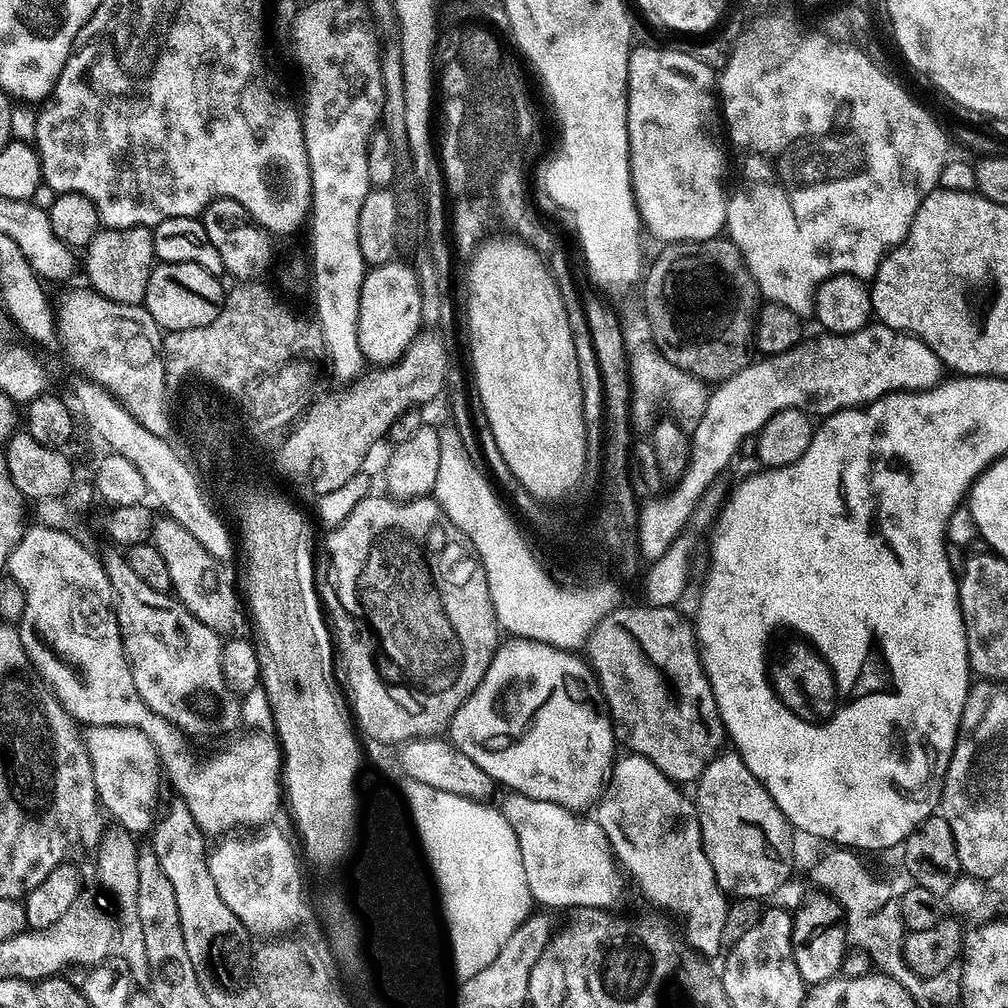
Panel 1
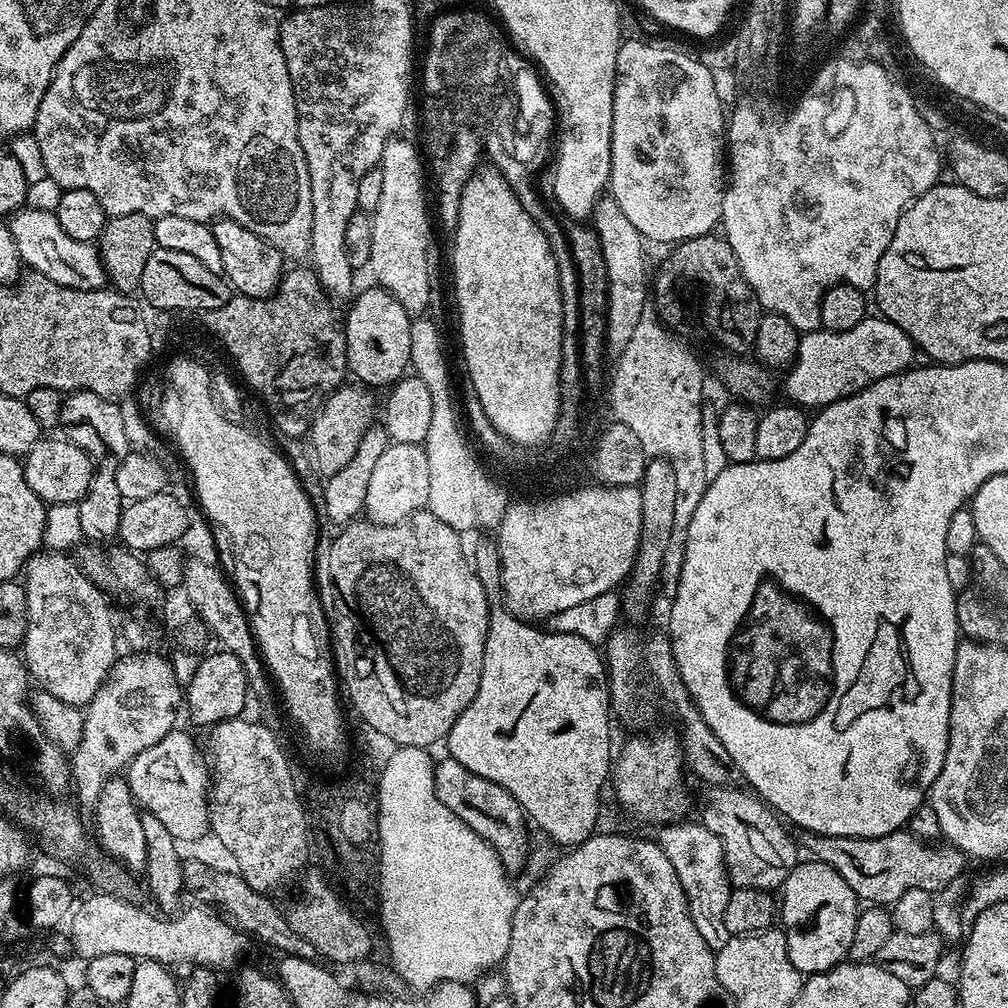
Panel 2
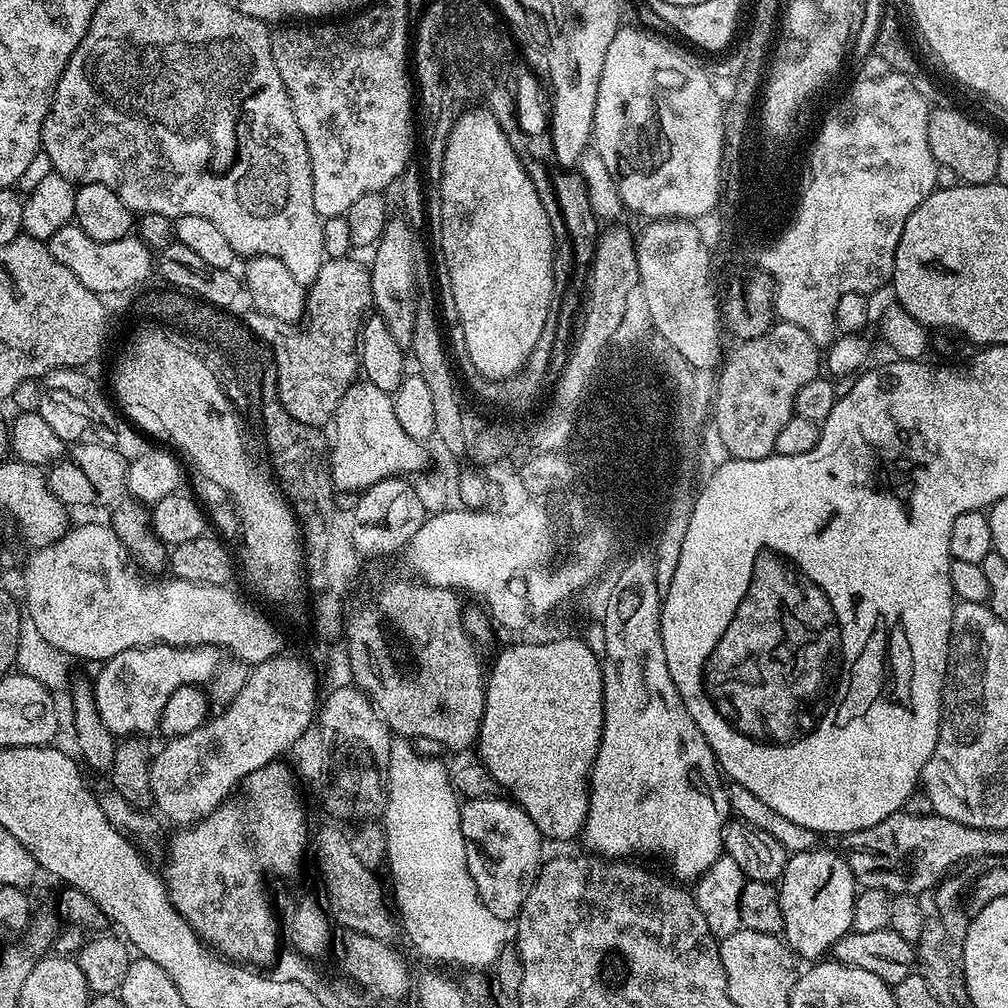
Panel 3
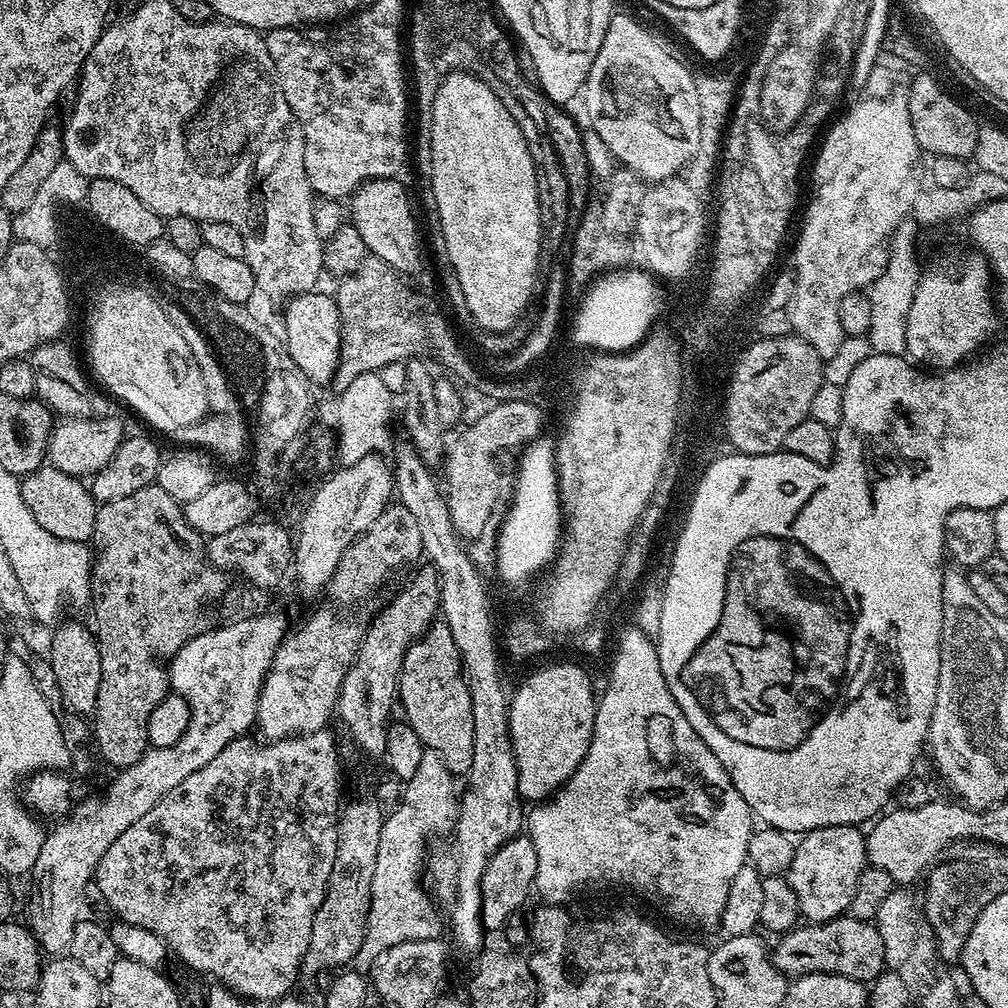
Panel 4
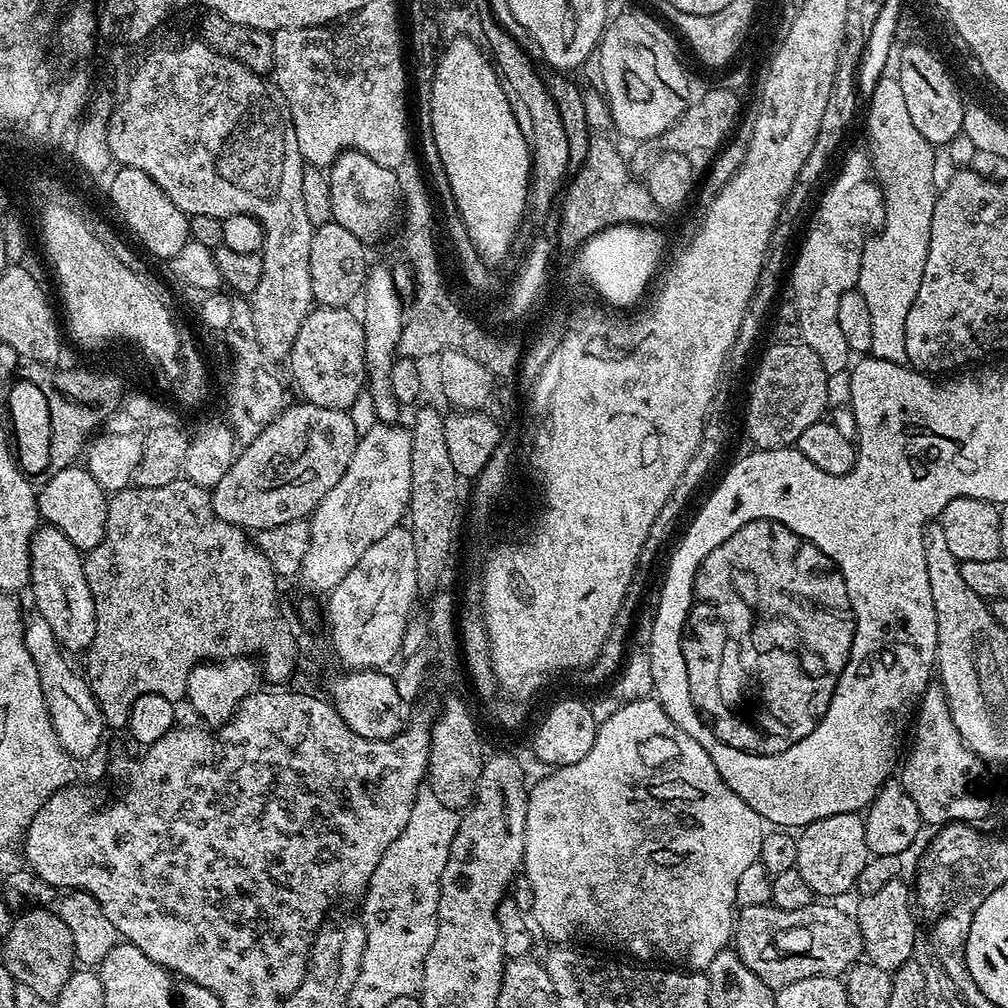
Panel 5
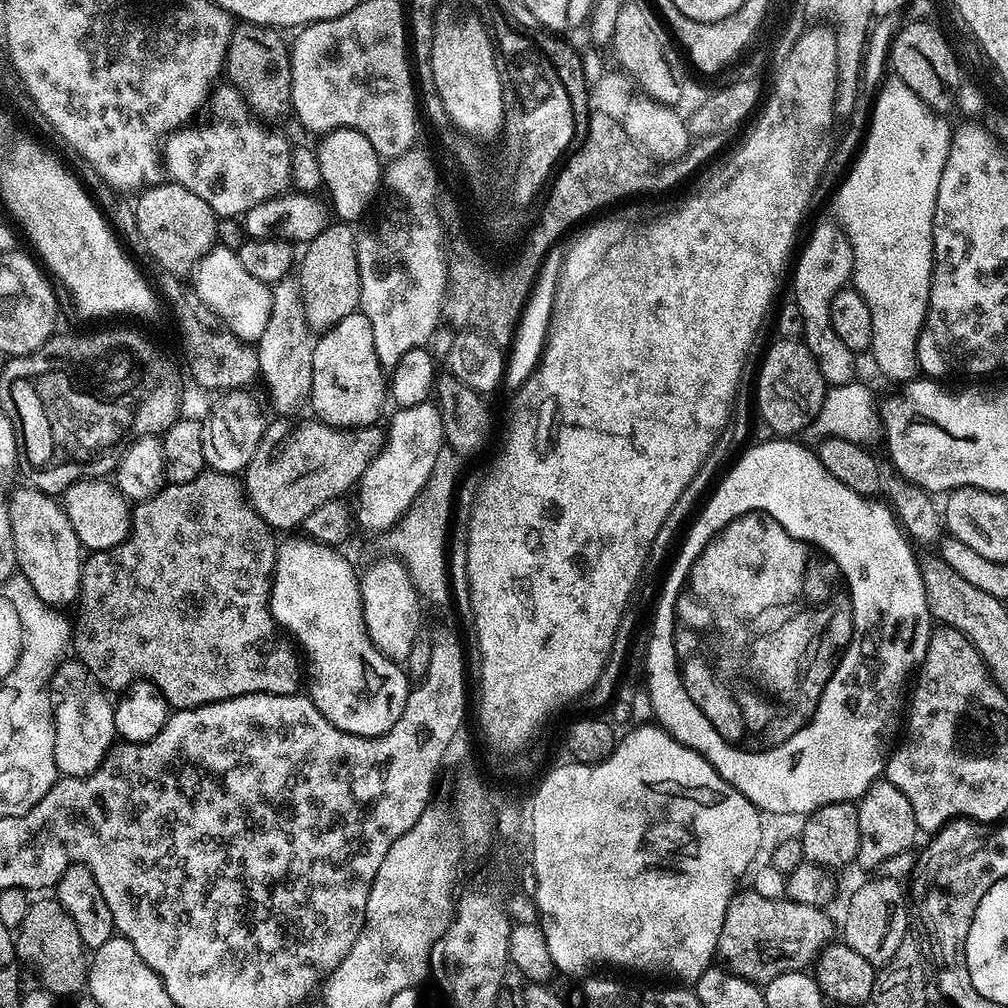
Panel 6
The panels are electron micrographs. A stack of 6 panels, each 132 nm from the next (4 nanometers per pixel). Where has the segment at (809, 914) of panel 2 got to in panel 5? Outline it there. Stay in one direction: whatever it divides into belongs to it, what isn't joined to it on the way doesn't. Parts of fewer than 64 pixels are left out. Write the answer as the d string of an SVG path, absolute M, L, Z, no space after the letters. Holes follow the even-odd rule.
M860 812L830 814L830 818L818 818L804 825L796 836L798 842L798 862L795 869L813 894L820 898L844 896L855 889L858 874L866 866L869 858L866 846L866 826Z

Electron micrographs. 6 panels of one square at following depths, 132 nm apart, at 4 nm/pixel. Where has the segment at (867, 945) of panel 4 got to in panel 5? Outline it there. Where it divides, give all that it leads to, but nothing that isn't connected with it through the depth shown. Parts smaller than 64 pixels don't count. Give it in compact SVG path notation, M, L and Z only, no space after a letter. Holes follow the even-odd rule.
M769 902L740 908L734 920L734 950L774 990L802 978L843 977L864 956L864 943L855 919L832 904L813 902L801 909L782 910Z

